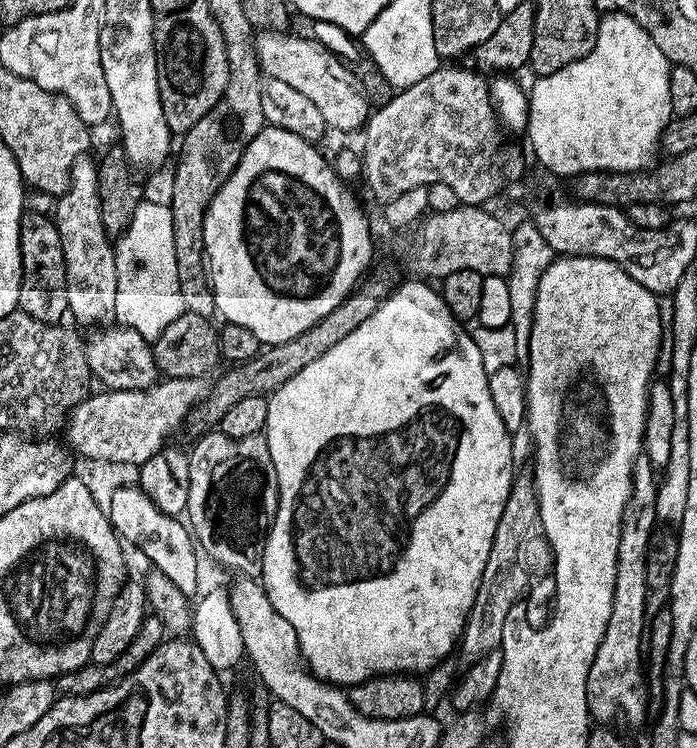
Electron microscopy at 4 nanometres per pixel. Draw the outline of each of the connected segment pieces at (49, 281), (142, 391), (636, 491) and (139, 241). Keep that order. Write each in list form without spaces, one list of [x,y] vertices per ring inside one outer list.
[[[25,211],[20,219],[20,253],[22,254],[22,282],[18,302],[19,311],[30,314],[30,318],[38,318],[38,322],[58,324],[69,315],[66,298],[66,262],[62,254],[62,234],[58,234],[58,226],[51,215],[44,212]]]
[[[164,378],[159,382],[152,385],[151,388],[139,388],[138,390],[118,390],[117,392],[111,390],[100,390],[100,393],[90,394],[85,398],[82,403],[73,408],[70,415],[67,417],[66,425],[68,424],[68,444],[67,447],[71,449],[73,453],[77,452],[78,457],[85,460],[88,459],[102,459],[109,462],[130,462],[137,465],[144,464],[146,458],[154,458],[154,454],[158,454],[158,450],[165,447],[169,443],[168,436],[175,434],[179,428],[185,427],[186,421],[189,416],[192,415],[194,409],[199,405],[200,401],[204,399],[208,394],[209,385],[205,383],[201,378]]]
[[[642,454],[636,459],[632,471],[632,497],[628,499],[620,527],[614,606],[610,610],[610,622],[606,622],[606,634],[594,654],[594,662],[586,678],[586,702],[591,719],[596,722],[608,722],[619,708],[632,724],[642,723],[644,716],[649,715],[646,664],[643,659],[640,661],[640,643],[644,640],[646,623],[646,546],[658,524],[657,487],[657,473],[647,456]]]
[[[151,198],[141,202],[115,250],[118,270],[118,299],[114,301],[116,320],[125,328],[138,330],[144,340],[154,341],[174,318],[186,311],[178,290],[171,207],[167,203],[155,204]]]

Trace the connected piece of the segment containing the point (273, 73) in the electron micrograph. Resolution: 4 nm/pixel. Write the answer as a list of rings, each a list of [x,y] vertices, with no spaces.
[[[261,31],[255,37],[256,57],[260,60],[260,71],[269,80],[286,82],[293,90],[298,90],[318,106],[325,125],[340,132],[352,132],[363,129],[368,123],[370,105],[360,83],[344,63],[330,50],[318,42],[307,40],[287,31]]]

